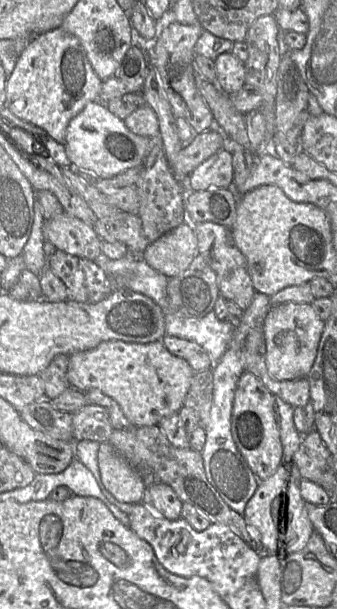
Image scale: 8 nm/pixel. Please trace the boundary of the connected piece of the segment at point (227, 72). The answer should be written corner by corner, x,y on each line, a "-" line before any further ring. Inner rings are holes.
232,52
220,54
216,60
216,82
226,94
234,94
245,85
245,63

